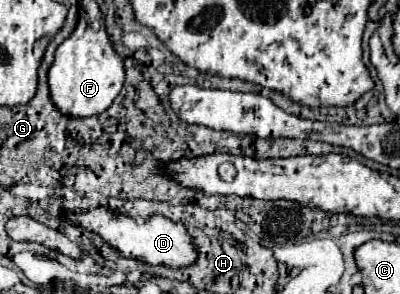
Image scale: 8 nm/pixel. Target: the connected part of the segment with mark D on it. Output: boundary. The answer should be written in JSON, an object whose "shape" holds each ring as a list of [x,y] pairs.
{"shape":[[[99,206],[85,214],[71,214],[69,220],[77,226],[97,232],[105,242],[109,242],[115,250],[119,250],[127,258],[139,258],[147,264],[165,264],[169,268],[189,266],[197,260],[197,246],[193,246],[193,238],[189,238],[185,226],[175,224],[163,216],[153,216],[149,220],[137,222],[129,216],[115,216],[109,208]]]}

